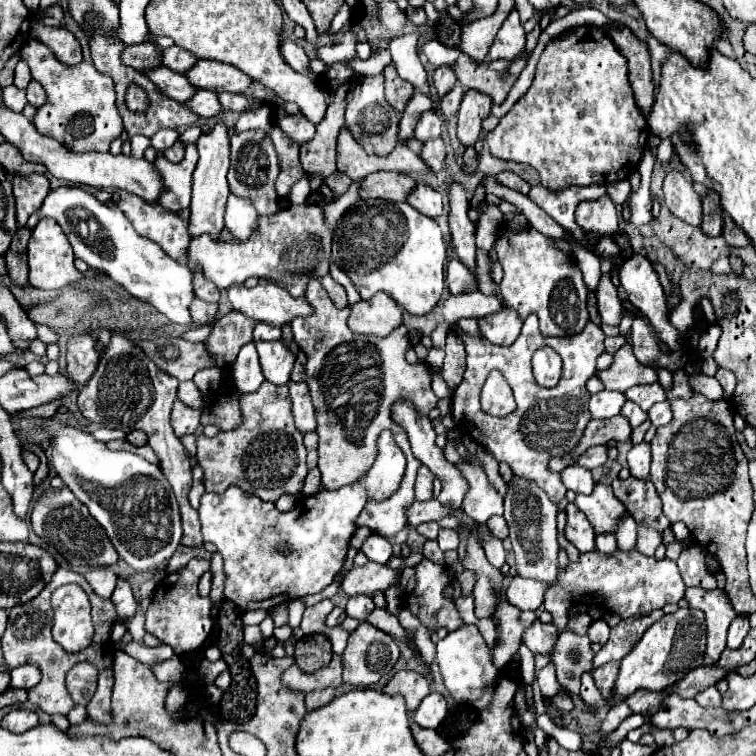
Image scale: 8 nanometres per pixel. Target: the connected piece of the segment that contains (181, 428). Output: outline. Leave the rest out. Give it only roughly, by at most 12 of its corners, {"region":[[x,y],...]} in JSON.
{"region":[[176,400],[172,428],[176,436],[194,434],[200,410]]}

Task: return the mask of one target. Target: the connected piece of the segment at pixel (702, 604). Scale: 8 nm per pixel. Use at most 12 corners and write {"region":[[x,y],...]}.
{"region":[[686,588],[706,616],[706,658],[716,662],[736,618],[722,590]]}

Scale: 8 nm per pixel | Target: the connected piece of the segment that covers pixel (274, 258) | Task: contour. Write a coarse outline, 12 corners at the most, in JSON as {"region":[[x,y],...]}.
{"region":[[322,206],[262,216],[248,242],[190,238],[220,290],[270,278],[294,298],[328,274]]}

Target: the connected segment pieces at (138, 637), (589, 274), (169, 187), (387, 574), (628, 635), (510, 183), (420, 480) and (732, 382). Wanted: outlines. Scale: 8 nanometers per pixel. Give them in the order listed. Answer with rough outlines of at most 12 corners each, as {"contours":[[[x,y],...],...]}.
{"contours":[[[136,608],[132,618],[126,618],[128,630],[136,642],[142,642],[144,614]],[[574,238],[578,268],[590,290],[596,290],[600,280],[600,260],[582,248]],[[196,144],[178,164],[156,158],[162,174],[158,204],[176,212],[190,206]],[[376,562],[352,566],[344,592],[372,596],[384,592],[398,576]],[[664,616],[626,618],[594,656],[594,666],[622,660],[642,634]],[[514,172],[496,174],[502,186],[528,194],[530,184]],[[426,466],[418,468],[416,500],[434,498],[434,474]],[[718,368],[714,378],[722,384],[730,400],[736,376],[726,368]]]}

